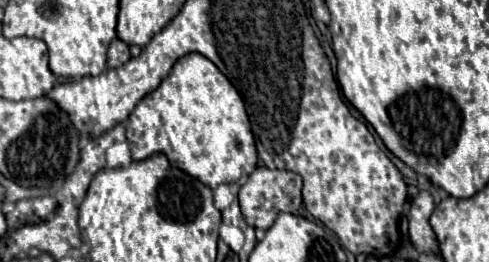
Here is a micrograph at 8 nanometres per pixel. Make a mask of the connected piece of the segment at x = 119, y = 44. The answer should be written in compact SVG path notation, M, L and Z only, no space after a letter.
M114 39L110 43L110 49L108 49L108 67L120 67L124 65L126 61L130 59L130 53L128 53L128 45L120 39Z

